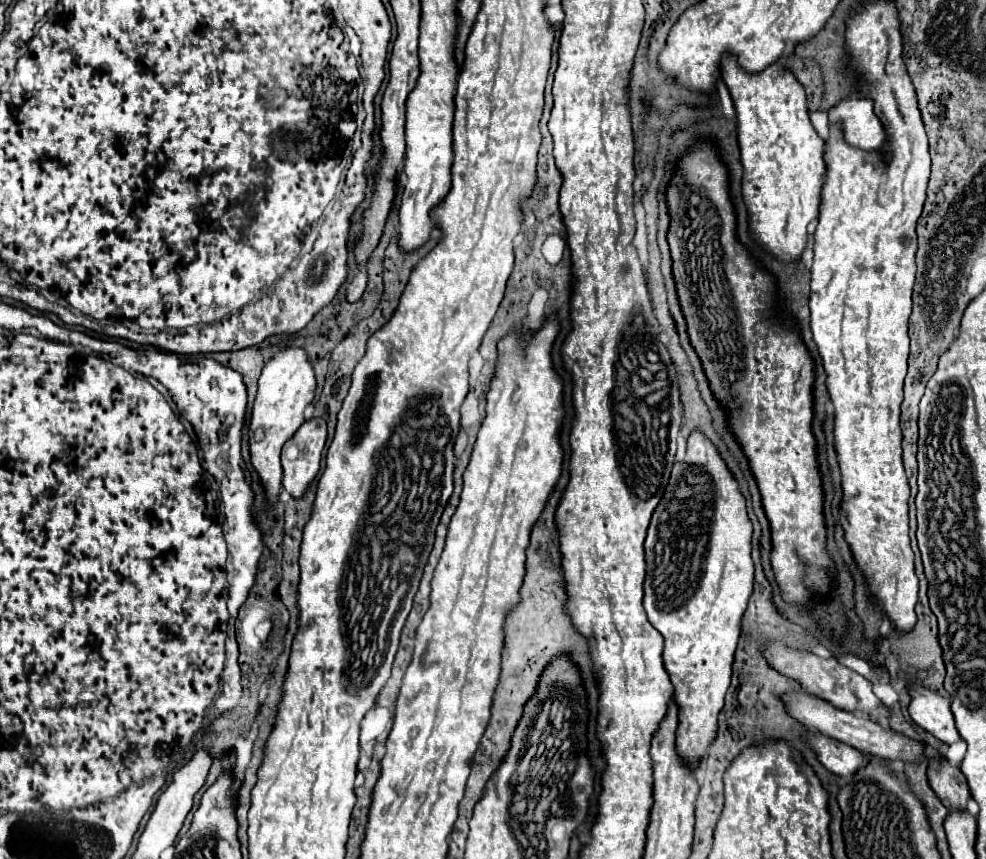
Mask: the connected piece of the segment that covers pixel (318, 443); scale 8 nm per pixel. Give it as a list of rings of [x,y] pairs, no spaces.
[[[306,421],[282,449],[284,489],[300,499],[320,469],[320,455],[326,445],[326,421]]]

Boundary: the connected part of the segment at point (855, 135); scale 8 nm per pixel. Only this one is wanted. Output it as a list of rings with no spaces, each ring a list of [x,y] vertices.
[[[848,97],[844,101],[840,101],[836,107],[832,107],[828,111],[830,121],[838,121],[838,117],[844,123],[844,137],[852,147],[864,149],[864,151],[880,151],[882,145],[886,143],[886,133],[884,127],[880,123],[880,119],[874,115],[872,111],[872,101],[864,101],[864,99],[856,99],[856,97]]]

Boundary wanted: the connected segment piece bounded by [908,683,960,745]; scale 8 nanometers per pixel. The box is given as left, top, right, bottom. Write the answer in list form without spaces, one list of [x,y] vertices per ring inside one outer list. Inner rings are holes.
[[[914,683],[908,687],[908,693],[910,693],[908,713],[916,725],[930,731],[934,737],[938,737],[948,745],[960,741],[960,733],[956,729],[956,723],[950,711],[950,701]]]

